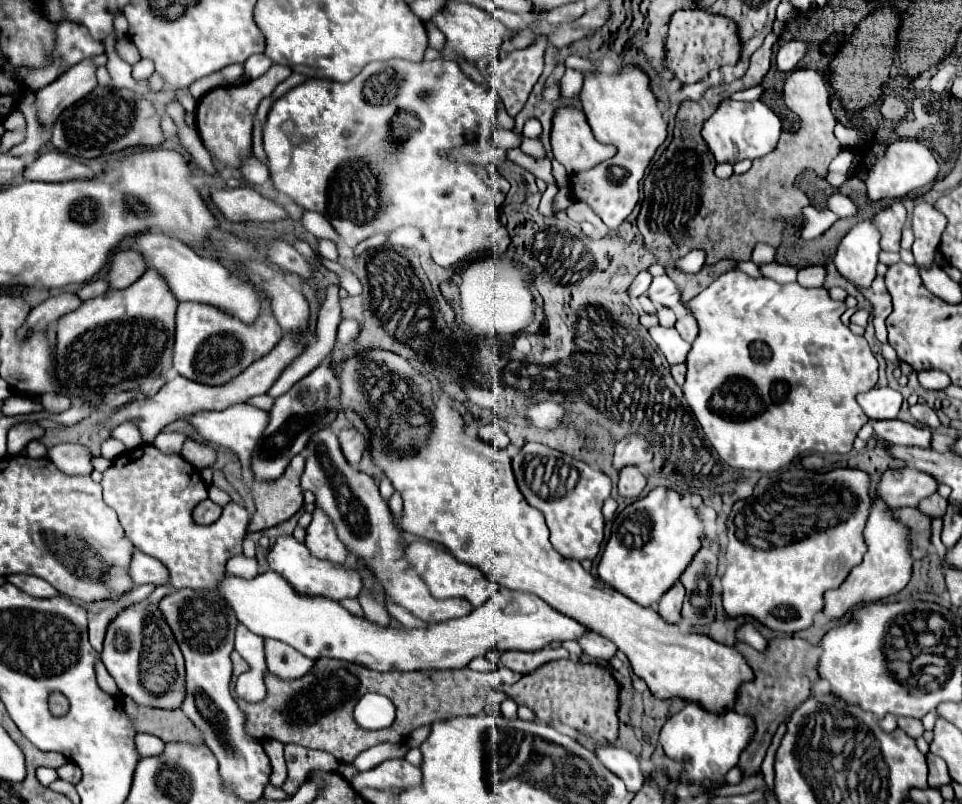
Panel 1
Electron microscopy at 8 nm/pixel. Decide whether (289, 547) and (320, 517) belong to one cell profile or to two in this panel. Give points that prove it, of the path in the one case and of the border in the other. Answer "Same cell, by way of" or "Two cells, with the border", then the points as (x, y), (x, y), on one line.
Two cells, with the border (305, 541), (309, 552), (312, 552), (313, 556), (319, 557), (319, 560), (344, 564), (350, 555)

